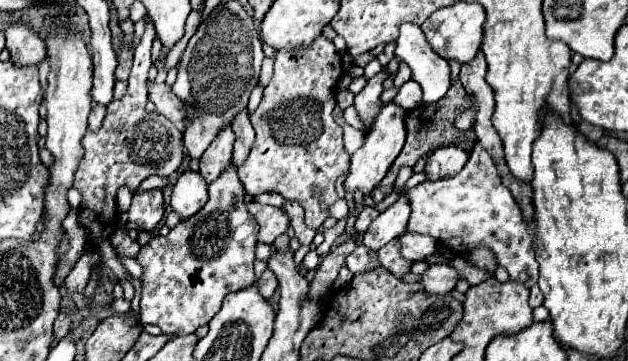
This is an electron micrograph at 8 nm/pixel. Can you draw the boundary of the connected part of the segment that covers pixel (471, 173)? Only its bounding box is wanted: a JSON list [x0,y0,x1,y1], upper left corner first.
[406,144,538,288]

